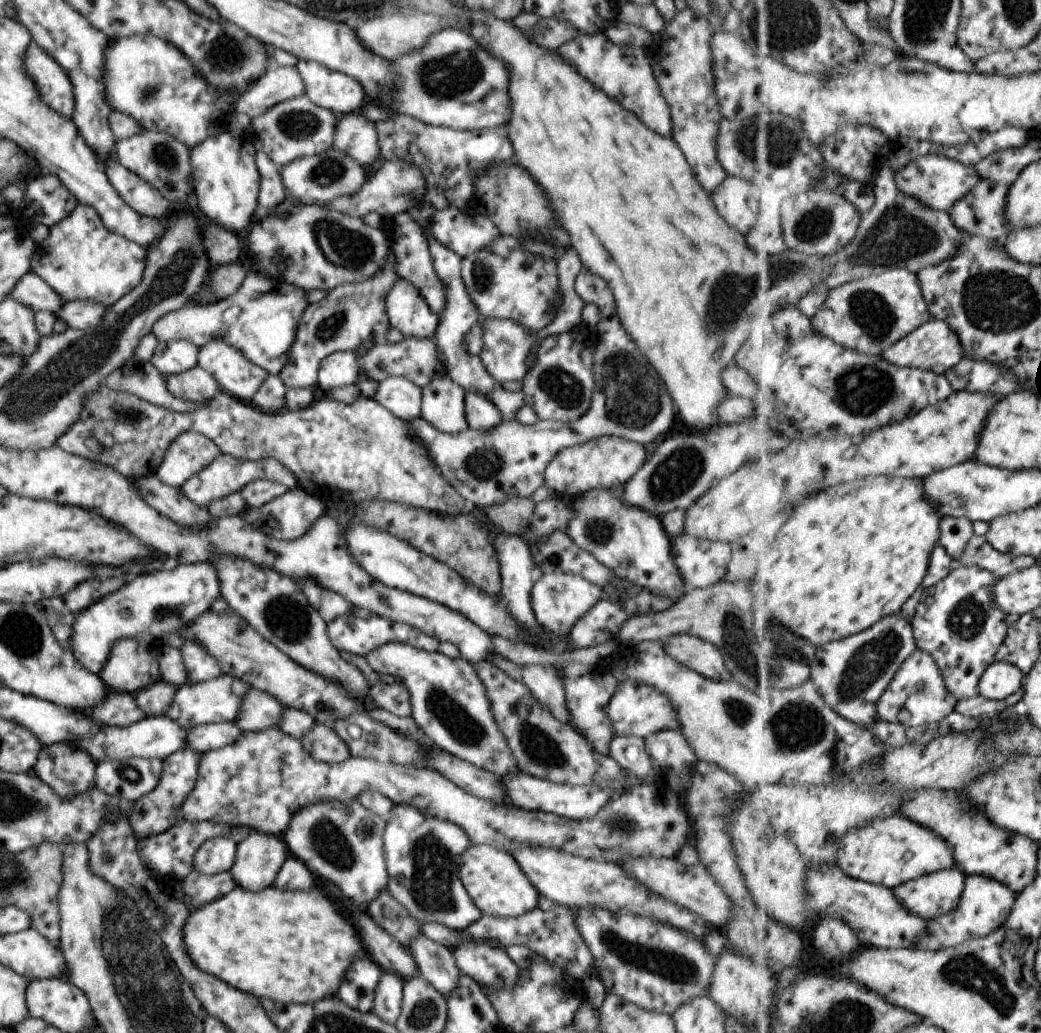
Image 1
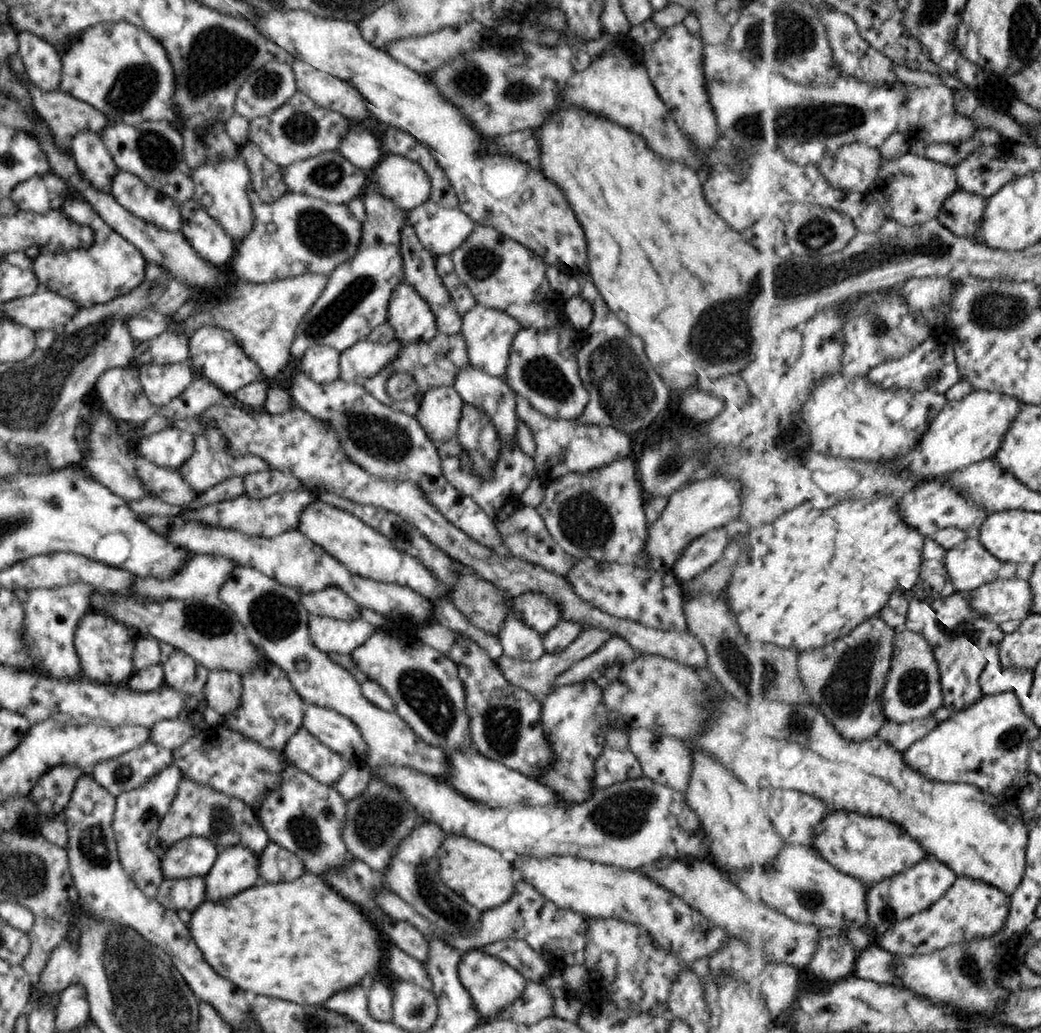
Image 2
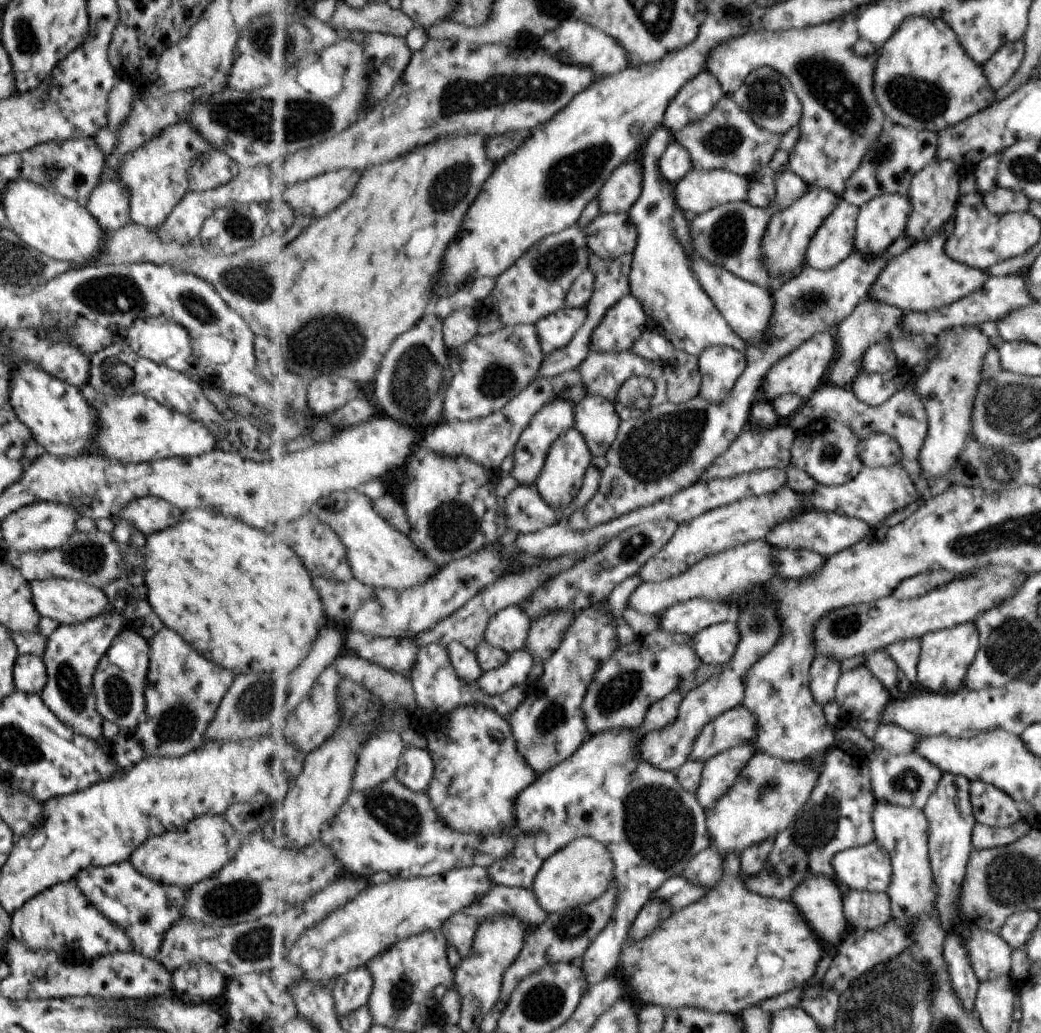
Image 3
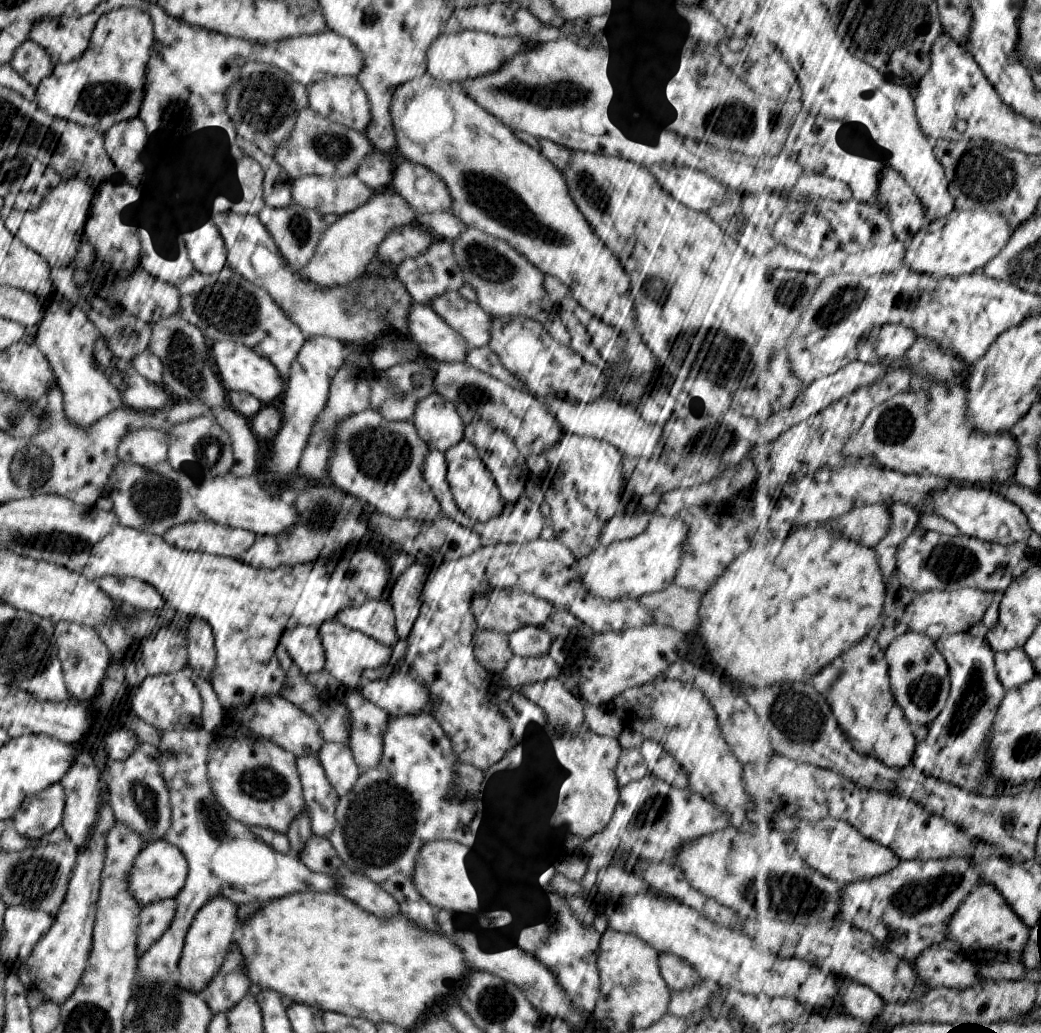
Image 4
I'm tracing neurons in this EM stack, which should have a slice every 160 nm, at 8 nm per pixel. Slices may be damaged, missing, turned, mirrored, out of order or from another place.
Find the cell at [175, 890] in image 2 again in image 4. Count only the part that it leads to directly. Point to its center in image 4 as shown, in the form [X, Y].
[153, 918]

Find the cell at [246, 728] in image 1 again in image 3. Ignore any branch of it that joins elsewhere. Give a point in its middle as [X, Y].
[826, 673]

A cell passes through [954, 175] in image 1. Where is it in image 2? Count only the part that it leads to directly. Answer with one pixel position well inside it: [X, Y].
[910, 190]

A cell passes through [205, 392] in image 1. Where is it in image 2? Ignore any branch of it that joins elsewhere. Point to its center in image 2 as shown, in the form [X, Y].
[160, 384]

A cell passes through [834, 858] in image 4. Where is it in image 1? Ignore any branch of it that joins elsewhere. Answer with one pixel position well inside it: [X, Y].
[889, 852]

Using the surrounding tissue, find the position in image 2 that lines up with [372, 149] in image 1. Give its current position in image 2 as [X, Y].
[366, 143]

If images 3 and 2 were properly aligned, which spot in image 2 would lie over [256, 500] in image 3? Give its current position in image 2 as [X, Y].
[778, 494]

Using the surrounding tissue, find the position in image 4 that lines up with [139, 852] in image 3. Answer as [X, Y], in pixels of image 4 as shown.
[901, 852]

